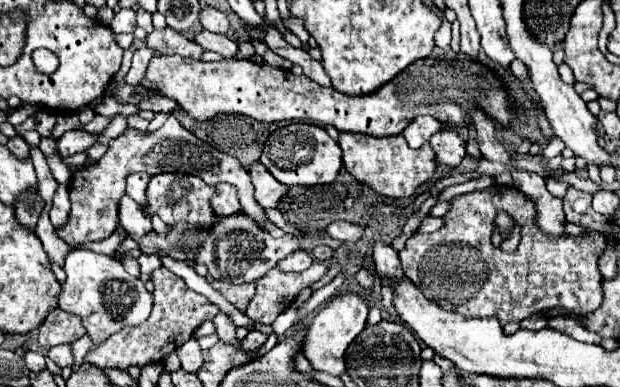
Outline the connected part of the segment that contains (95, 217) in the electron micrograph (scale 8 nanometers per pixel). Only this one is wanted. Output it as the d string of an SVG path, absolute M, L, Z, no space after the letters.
M174 114L156 132L138 132L136 128L126 128L122 136L110 140L108 152L94 166L88 166L88 168L84 166L72 176L70 180L70 202L72 202L70 216L66 224L56 228L56 234L70 248L82 248L88 242L108 238L118 226L118 200L124 194L124 186L126 186L124 180L132 172L154 172L154 176L162 172L184 172L184 174L194 174L202 178L210 186L216 186L220 182L234 184L238 188L240 204L248 216L252 216L258 224L263 224L265 230L273 237L282 237L285 234L282 229L266 218L264 208L256 204L254 186L244 166L232 154L220 152L218 148L196 138L192 132L188 132L178 122Z

